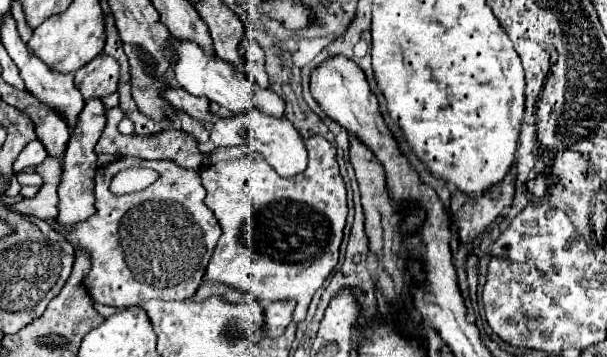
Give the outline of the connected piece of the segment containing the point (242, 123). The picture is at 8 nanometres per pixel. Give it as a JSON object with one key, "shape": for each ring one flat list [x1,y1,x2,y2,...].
{"shape":[[256,109,244,111,240,115,228,115,228,117,222,117,220,121,216,121,214,127,210,129,210,141,214,145,250,145,250,149,260,153,282,177,298,175,308,165,304,141,300,137,300,133,294,129,294,125,286,117,274,119,272,115,266,115]]}

